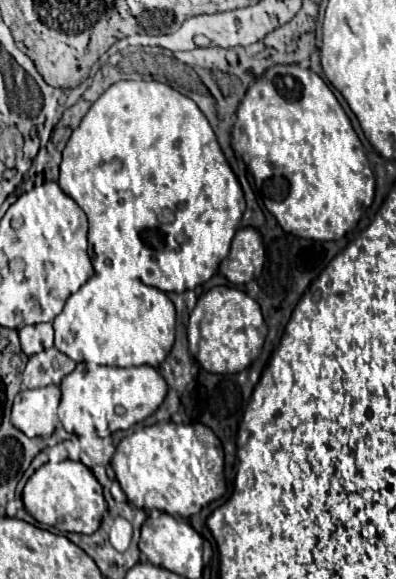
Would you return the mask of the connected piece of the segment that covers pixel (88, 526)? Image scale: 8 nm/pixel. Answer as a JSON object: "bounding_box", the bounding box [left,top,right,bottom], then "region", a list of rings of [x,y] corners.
{"bounding_box":[23,461,107,535],"region":[[[61,461],[61,463],[45,463],[41,465],[25,483],[23,503],[27,513],[31,513],[39,523],[53,525],[59,531],[73,531],[91,535],[99,529],[101,519],[107,511],[107,503],[103,499],[103,487],[95,479],[89,467],[81,461]]]}

